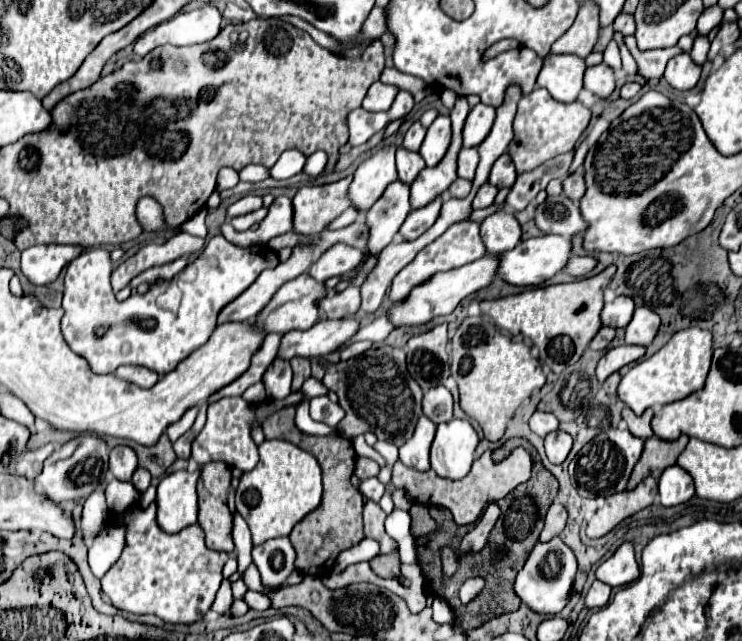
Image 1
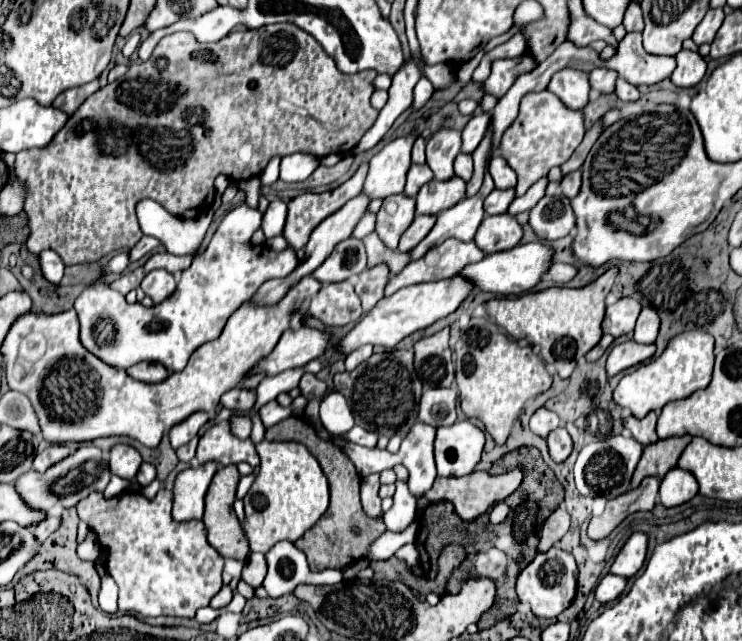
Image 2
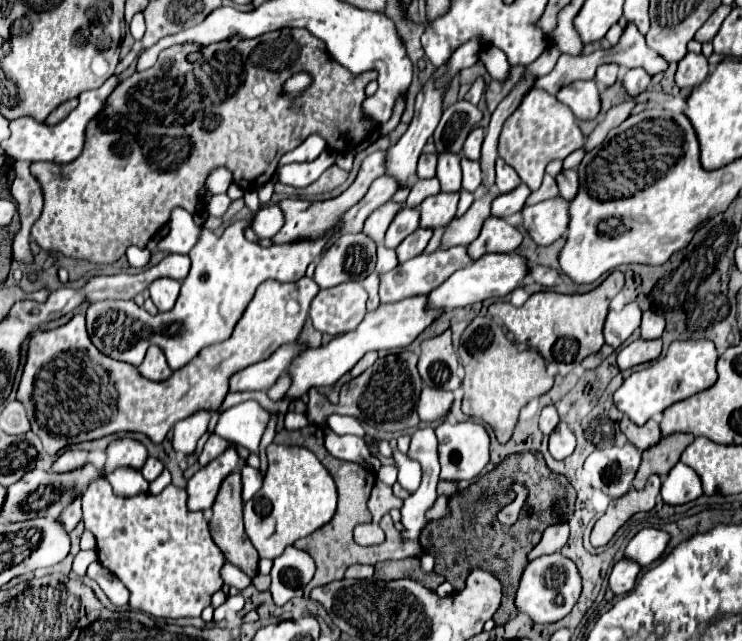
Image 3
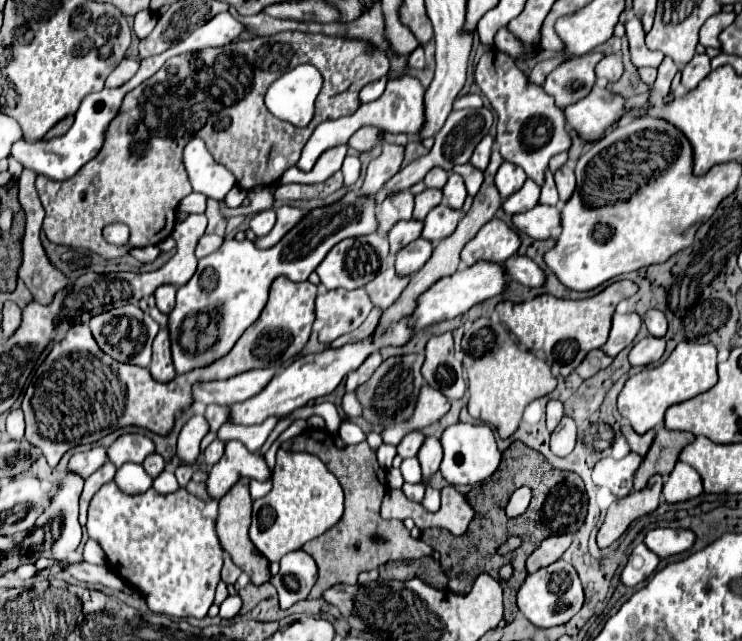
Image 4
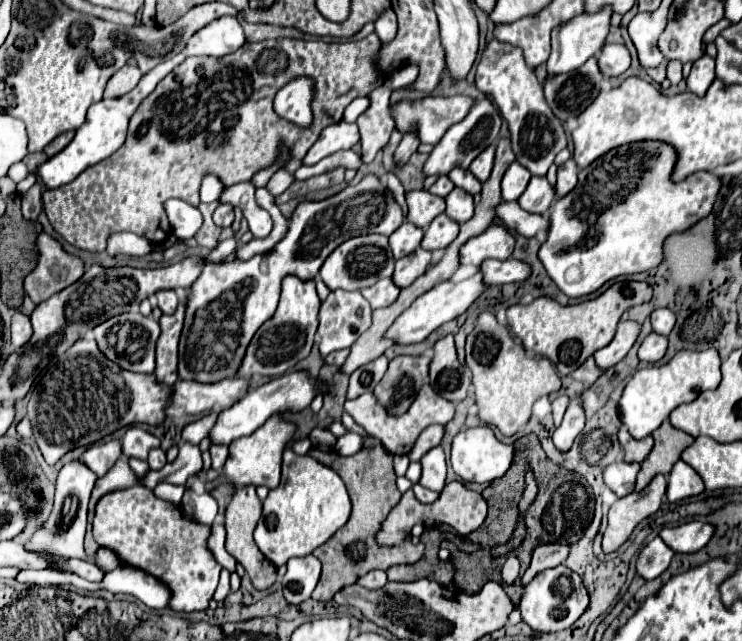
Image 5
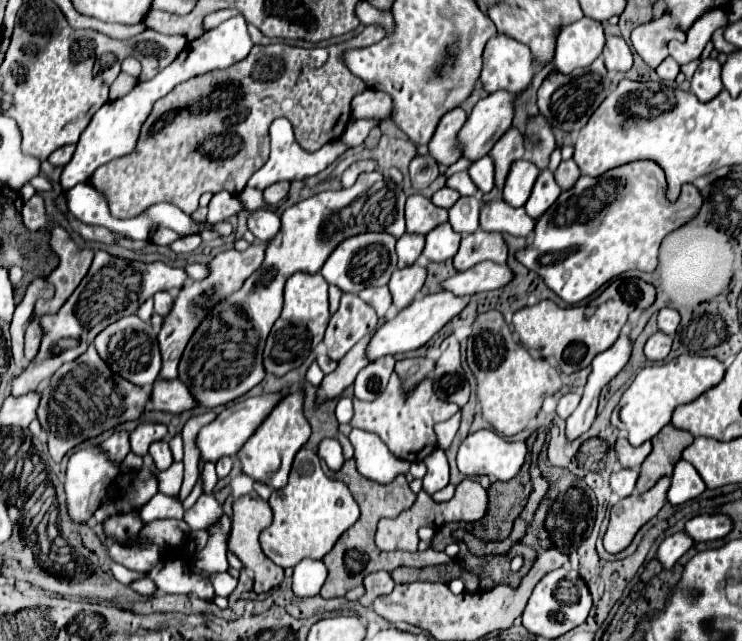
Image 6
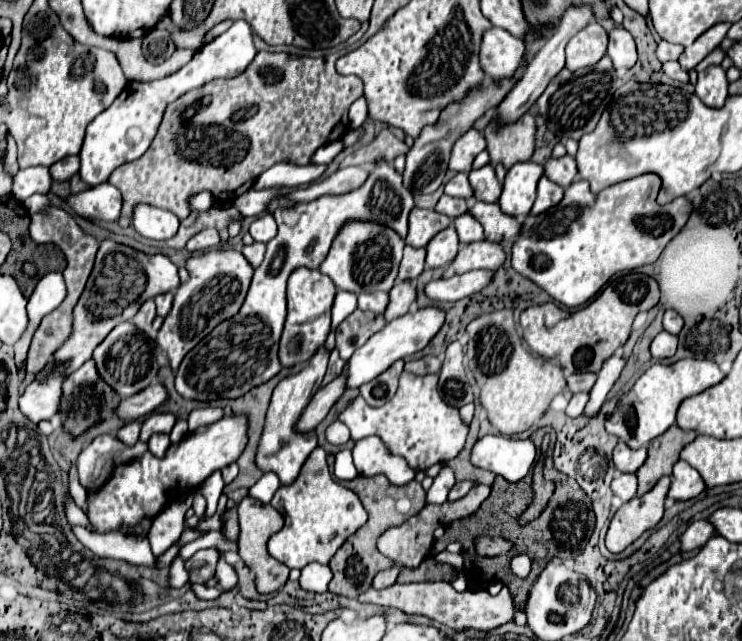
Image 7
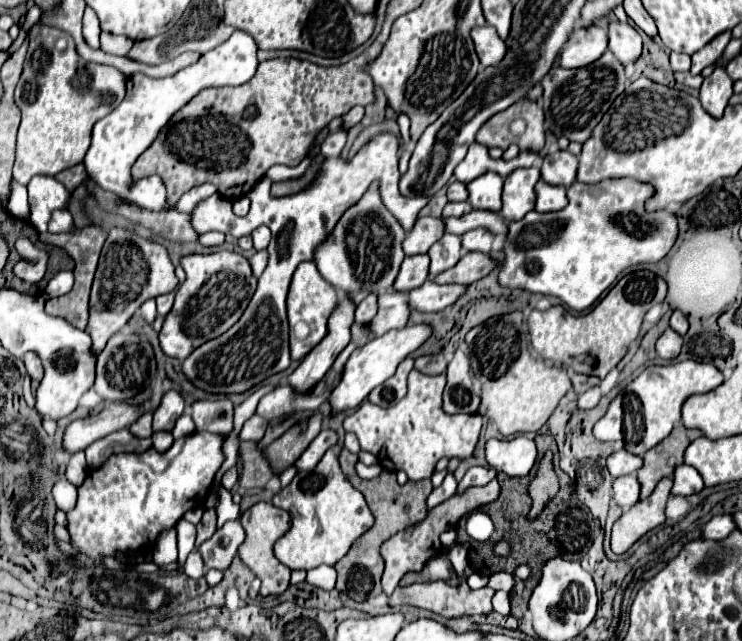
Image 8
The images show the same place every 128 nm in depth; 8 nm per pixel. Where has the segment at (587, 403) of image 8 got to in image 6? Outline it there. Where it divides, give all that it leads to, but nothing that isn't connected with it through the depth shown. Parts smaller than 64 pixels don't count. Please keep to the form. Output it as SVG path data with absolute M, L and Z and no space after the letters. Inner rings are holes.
M570 392L570 394L564 394L564 396L560 398L560 404L558 404L558 416L566 420L566 418L568 418L568 416L576 410L578 402L580 402L580 392Z

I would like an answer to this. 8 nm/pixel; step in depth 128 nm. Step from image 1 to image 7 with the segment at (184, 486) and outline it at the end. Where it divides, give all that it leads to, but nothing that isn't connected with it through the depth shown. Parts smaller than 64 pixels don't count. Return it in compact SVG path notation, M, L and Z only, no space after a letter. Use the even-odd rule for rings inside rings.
M320 348L308 362L308 366L304 366L298 374L290 374L284 380L280 380L280 384L274 388L272 394L272 402L266 414L266 426L260 438L260 446L258 446L258 456L256 456L256 464L264 470L264 472L276 472L282 484L290 484L294 482L294 478L298 478L302 464L308 460L310 452L318 446L318 438L314 432L308 434L296 434L294 432L294 424L298 420L303 410L311 401L316 390L322 384L322 378L326 374L328 368L328 358L330 358L330 350L328 348Z

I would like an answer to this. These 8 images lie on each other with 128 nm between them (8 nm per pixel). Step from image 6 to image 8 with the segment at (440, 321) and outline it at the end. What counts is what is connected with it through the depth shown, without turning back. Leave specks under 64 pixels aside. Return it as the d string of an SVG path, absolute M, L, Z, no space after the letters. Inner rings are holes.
M420 324L420 326L406 326L404 330L390 330L380 338L374 338L372 342L366 342L362 348L356 348L352 352L352 356L346 362L346 368L342 372L342 380L340 384L332 390L328 404L330 404L330 416L338 416L340 412L346 410L354 410L358 408L370 394L370 390L374 390L376 386L380 386L382 382L386 382L390 376L394 376L398 364L410 354L414 352L426 338L430 336L430 326Z

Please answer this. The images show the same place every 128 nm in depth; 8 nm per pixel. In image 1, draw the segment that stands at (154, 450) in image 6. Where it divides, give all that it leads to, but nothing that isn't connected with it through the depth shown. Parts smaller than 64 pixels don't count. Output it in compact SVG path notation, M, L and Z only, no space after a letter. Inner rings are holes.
M138 468L136 472L134 472L134 478L132 478L132 484L140 490L140 492L144 492L148 486L150 486L150 472L146 470L146 468Z

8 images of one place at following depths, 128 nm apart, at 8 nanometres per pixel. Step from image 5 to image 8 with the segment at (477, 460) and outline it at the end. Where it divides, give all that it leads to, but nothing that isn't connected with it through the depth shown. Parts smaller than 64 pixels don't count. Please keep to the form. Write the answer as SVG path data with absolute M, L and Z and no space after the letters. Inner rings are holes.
M526 436L514 440L488 440L486 460L508 476L526 476L536 462L536 444Z

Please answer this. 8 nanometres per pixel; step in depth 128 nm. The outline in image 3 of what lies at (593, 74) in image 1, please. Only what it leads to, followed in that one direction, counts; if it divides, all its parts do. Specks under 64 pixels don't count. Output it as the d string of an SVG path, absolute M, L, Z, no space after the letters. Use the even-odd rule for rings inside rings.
M602 64L596 70L596 82L602 82L604 86L612 86L618 80L618 64Z

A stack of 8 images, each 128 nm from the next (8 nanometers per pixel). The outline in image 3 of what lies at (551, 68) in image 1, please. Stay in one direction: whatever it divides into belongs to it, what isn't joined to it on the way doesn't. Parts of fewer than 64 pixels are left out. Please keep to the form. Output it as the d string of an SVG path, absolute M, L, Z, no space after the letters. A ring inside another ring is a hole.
M574 82L566 88L562 88L556 98L566 104L578 120L594 120L600 114L600 92L594 84L590 82Z

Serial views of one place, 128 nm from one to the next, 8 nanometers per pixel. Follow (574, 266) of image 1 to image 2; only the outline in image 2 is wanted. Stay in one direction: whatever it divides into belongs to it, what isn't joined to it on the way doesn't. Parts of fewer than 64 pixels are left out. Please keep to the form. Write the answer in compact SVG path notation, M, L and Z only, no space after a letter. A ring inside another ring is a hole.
M552 264L546 272L546 278L548 280L554 280L556 284L566 284L574 278L576 274L576 268L574 266L568 266L568 264Z

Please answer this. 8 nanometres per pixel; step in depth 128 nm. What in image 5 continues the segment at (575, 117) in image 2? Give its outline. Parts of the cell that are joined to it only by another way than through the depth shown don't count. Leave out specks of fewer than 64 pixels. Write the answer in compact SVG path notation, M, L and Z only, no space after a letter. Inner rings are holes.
M498 40L488 42L476 70L476 88L494 100L502 118L508 122L516 160L532 174L546 176L556 154L566 148L566 132L562 124L558 124L558 118L554 118L552 110L546 106L542 86L538 84L534 70L526 66L524 52L518 50L518 46Z

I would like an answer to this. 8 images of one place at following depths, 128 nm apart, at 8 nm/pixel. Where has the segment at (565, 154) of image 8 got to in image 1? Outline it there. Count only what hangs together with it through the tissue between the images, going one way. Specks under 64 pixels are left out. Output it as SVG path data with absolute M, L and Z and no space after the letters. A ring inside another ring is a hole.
M574 172L574 174L570 174L570 176L564 180L564 194L566 194L570 200L578 202L578 200L584 196L584 190L586 190L586 186L584 186L584 176L582 176L582 174Z

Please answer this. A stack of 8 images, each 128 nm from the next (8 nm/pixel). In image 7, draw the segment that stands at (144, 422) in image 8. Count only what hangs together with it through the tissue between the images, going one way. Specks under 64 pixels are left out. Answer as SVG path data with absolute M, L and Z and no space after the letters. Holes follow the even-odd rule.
M130 422L130 424L126 424L124 428L120 428L118 430L118 438L122 440L122 442L126 442L128 446L132 446L132 444L136 444L138 440L140 440L140 422Z

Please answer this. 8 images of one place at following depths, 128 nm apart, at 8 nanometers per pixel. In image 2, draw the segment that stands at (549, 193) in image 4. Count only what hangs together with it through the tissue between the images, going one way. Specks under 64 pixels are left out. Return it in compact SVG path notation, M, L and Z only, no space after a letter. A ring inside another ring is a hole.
M540 178L524 196L516 198L510 208L508 208L508 214L511 216L516 216L521 212L526 212L526 210L532 210L532 206L546 194L546 186L548 186L548 178Z

